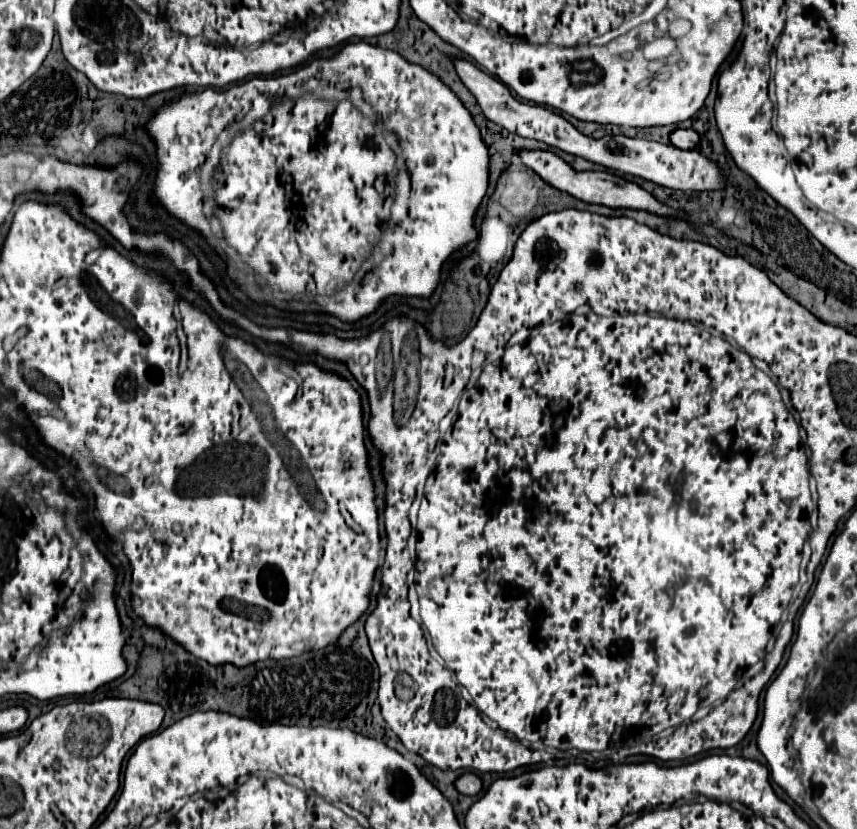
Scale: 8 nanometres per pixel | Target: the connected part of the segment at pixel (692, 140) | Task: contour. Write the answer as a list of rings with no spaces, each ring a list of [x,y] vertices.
[[[676,129],[670,133],[670,143],[678,149],[696,149],[698,139],[698,133],[692,129]]]

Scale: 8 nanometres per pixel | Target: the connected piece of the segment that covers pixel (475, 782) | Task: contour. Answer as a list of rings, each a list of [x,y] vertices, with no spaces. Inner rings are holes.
[[[464,773],[456,779],[454,787],[462,793],[462,795],[476,795],[482,789],[482,781],[476,773]]]

